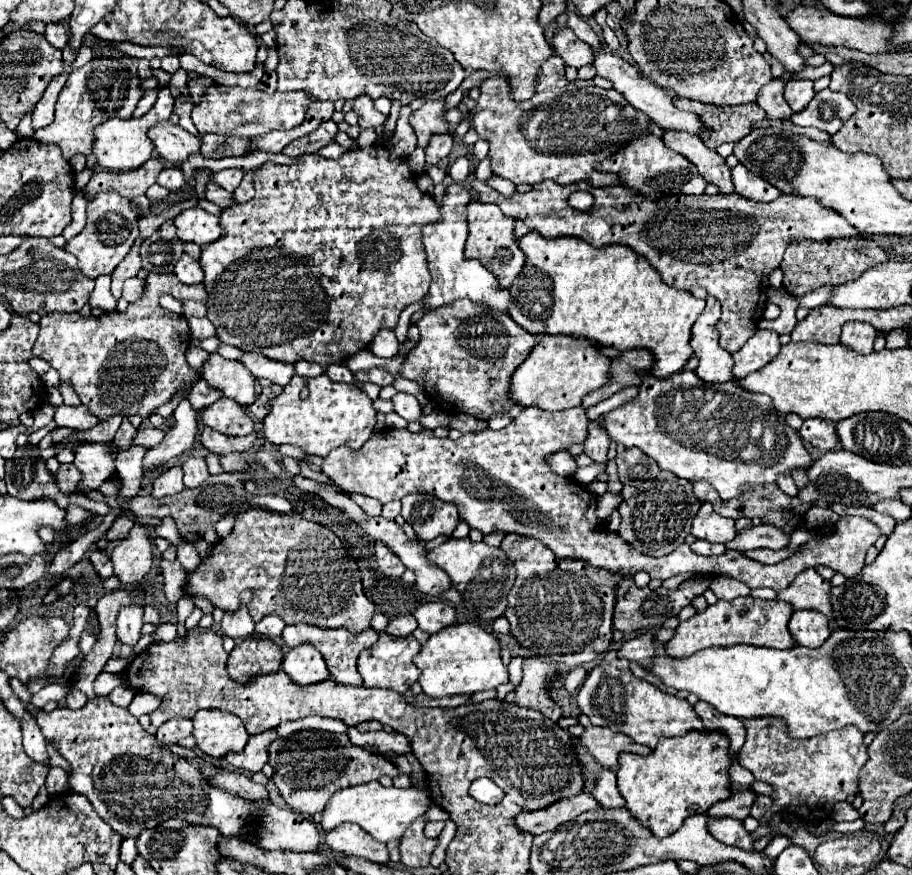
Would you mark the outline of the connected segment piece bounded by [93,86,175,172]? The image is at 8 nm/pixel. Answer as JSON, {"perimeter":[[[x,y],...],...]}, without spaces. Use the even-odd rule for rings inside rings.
{"perimeter":[[[163,86],[163,88],[159,88],[158,90],[155,106],[145,116],[141,116],[141,118],[129,118],[129,120],[111,118],[111,120],[99,124],[95,128],[95,142],[93,142],[93,154],[97,158],[97,164],[101,168],[107,168],[107,170],[113,170],[113,172],[135,170],[141,164],[145,164],[151,158],[151,154],[153,154],[153,144],[147,138],[147,130],[151,126],[157,126],[157,124],[169,120],[171,112],[173,112],[173,104],[175,104],[175,98],[171,96],[169,86]]]}

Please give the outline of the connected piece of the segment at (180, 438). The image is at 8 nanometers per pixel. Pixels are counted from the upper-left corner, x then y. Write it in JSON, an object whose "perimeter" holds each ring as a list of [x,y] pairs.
{"perimeter":[[[185,398],[179,402],[179,406],[173,412],[173,426],[167,430],[161,444],[153,446],[143,460],[145,470],[155,470],[157,466],[163,466],[167,460],[177,458],[179,454],[185,454],[193,448],[195,434],[197,434],[197,422],[199,412],[191,406],[191,402]]]}

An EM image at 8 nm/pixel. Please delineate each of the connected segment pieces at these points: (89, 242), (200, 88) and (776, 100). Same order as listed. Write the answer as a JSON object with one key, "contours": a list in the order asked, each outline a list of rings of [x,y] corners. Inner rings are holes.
{"contours":[[[[101,192],[101,196],[95,196],[87,206],[87,224],[83,232],[71,238],[65,244],[65,250],[77,256],[79,268],[85,276],[97,278],[99,274],[111,274],[117,268],[137,236],[137,216],[131,210],[131,202],[115,192]]],[[[197,76],[197,78],[191,78],[187,88],[189,88],[189,94],[191,94],[191,102],[193,104],[199,104],[203,98],[205,98],[205,92],[209,86],[219,86],[215,80],[207,78],[207,76]]],[[[773,78],[767,86],[761,88],[761,92],[757,96],[757,104],[767,112],[767,118],[769,120],[791,118],[793,116],[793,110],[785,104],[783,88],[785,88],[785,82]]]]}

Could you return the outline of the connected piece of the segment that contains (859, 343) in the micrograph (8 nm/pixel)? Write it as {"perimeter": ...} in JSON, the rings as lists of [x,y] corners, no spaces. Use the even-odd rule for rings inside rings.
{"perimeter":[[[847,322],[843,324],[841,344],[853,348],[859,354],[869,354],[873,350],[873,342],[877,334],[879,332],[867,322]]]}

